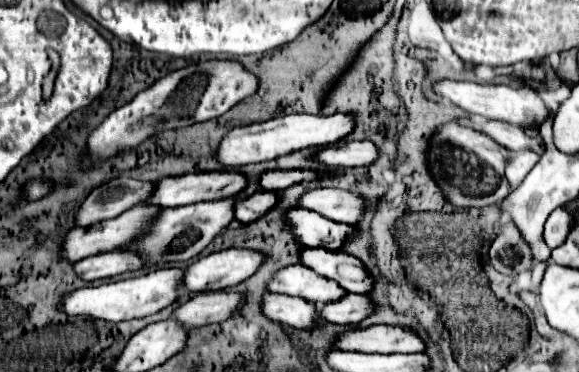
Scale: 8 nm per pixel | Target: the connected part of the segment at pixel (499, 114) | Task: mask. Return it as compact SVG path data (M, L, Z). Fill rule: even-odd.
M440 79L432 83L432 91L438 99L448 101L472 115L482 115L486 119L502 119L512 125L530 125L538 123L548 115L548 109L544 101L538 97L538 93L532 87L510 87L510 85L478 85L470 81L452 81L452 79Z

